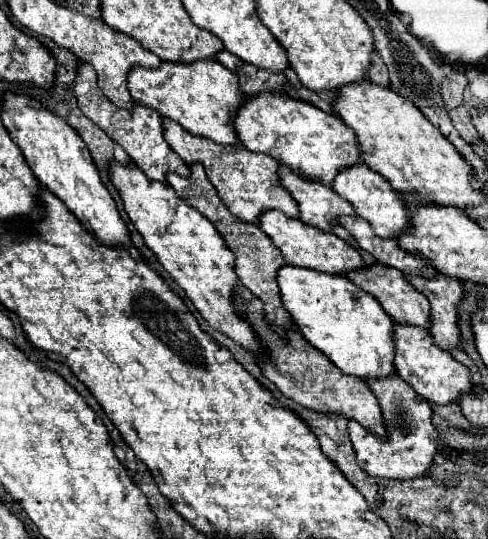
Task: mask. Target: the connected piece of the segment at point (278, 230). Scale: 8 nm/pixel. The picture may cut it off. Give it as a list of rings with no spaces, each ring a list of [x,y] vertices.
[[[282,211],[262,213],[260,229],[278,245],[288,265],[314,269],[320,273],[330,273],[330,275],[348,275],[350,271],[358,271],[360,267],[364,267],[362,255],[354,247],[350,247],[346,241],[342,241],[334,233],[324,233],[310,225],[304,225],[300,219],[290,219]]]

